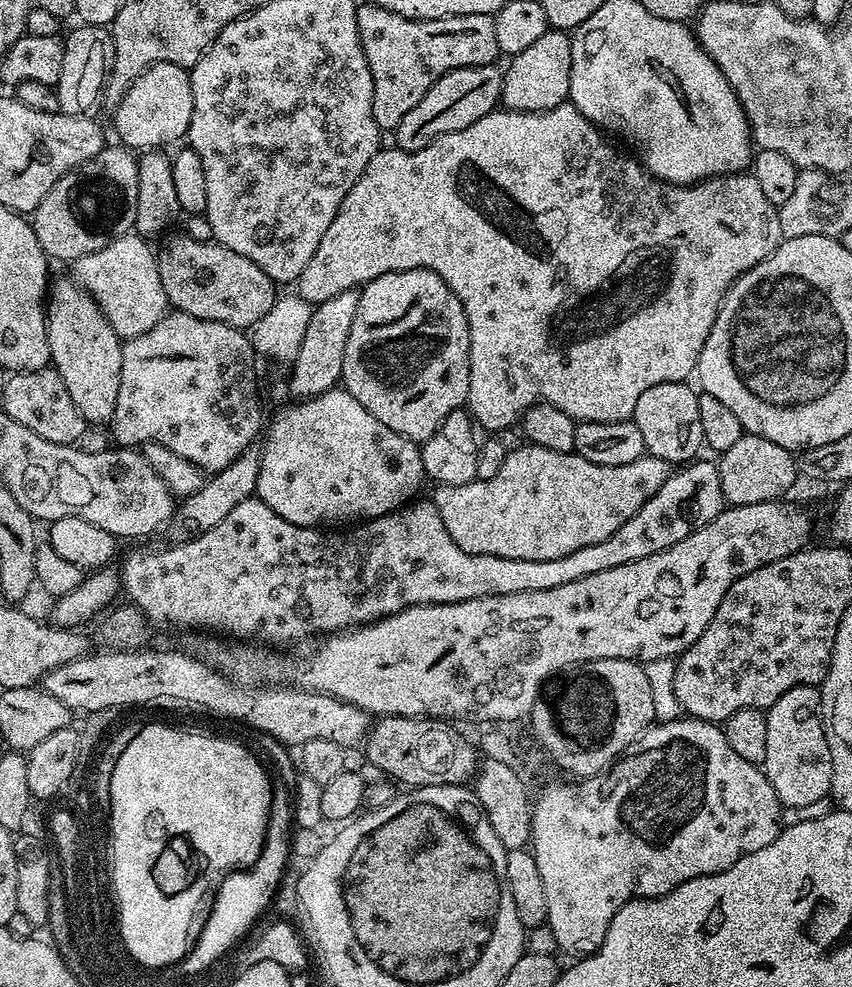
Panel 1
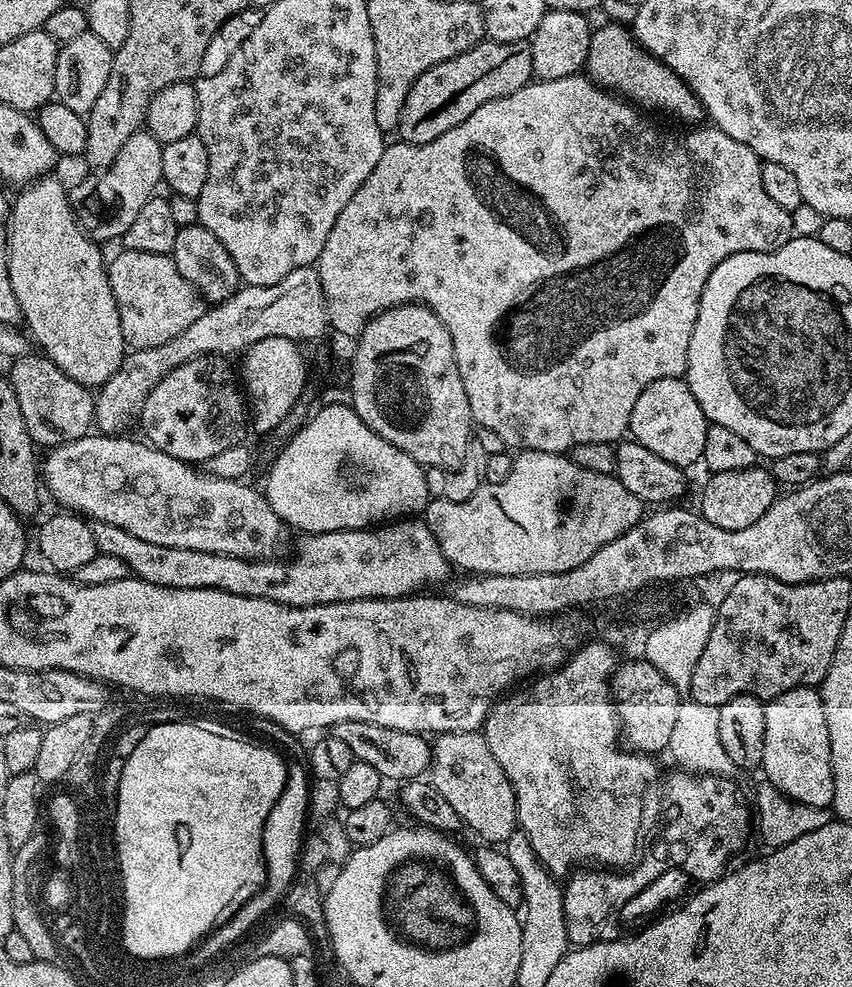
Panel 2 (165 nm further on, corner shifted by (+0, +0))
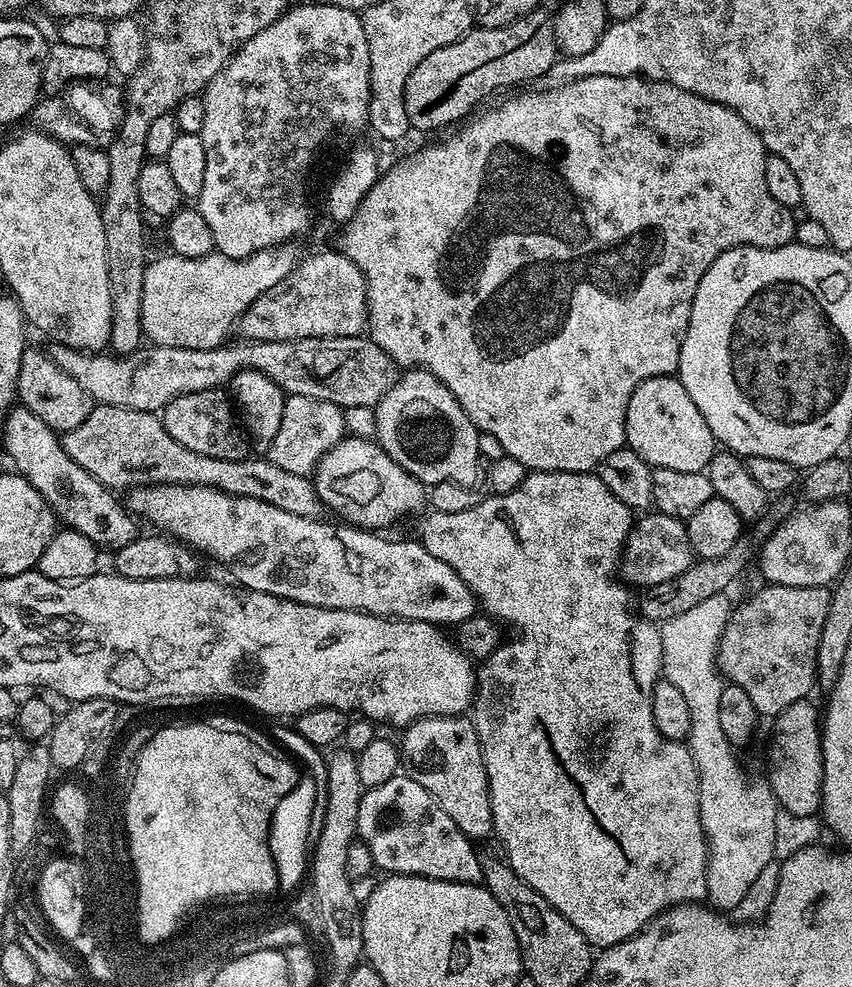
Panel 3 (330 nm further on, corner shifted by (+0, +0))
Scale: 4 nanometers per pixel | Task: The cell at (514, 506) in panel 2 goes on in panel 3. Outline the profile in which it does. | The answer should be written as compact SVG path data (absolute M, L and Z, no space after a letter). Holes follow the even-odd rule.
M529 471L524 477L522 486L518 486L518 490L510 490L510 494L502 494L501 496L495 494L485 495L476 505L470 509L462 510L461 513L440 513L432 510L428 514L429 516L424 520L424 536L422 535L424 548L430 550L430 554L434 554L434 558L442 558L442 562L446 562L446 566L450 566L456 571L458 578L462 578L462 582L466 582L466 586L470 586L470 590L477 598L479 607L487 615L495 618L497 621L503 622L505 625L507 625L506 623L513 624L516 627L517 634L520 635L514 637L513 640L505 639L500 647L494 650L494 654L487 656L479 665L476 695L470 709L470 719L472 725L476 727L476 733L482 746L482 758L486 766L486 778L488 779L488 789L490 790L490 810L492 811L492 830L495 839L500 839L500 844L504 847L504 852L502 852L503 859L513 868L514 873L518 874L518 877L523 882L526 882L527 886L533 887L538 894L546 898L554 910L558 910L558 913L562 914L563 918L568 919L571 924L577 927L577 930L585 936L590 945L600 950L611 948L613 944L628 940L631 936L643 930L654 917L659 916L662 912L667 912L669 908L675 908L678 904L695 904L703 901L708 894L706 890L708 843L704 837L702 818L698 810L698 770L694 766L694 758L690 754L687 743L678 740L667 740L658 730L656 719L654 718L652 699L654 698L656 683L662 678L664 670L662 666L662 638L660 637L660 630L653 621L647 620L646 617L640 615L639 611L634 610L634 596L632 600L631 594L627 592L629 589L621 583L617 576L620 567L620 558L624 554L624 543L628 541L628 534L632 531L632 525L634 523L633 509L627 508L622 502L618 502L618 498L614 498L614 494L610 494L610 490L606 490L606 482L602 482L602 478L596 475L595 471Z

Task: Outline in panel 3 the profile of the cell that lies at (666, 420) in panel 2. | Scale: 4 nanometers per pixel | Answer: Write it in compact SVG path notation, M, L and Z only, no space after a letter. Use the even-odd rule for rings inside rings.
M675 375L655 376L638 386L630 398L630 406L626 406L626 434L627 447L638 454L648 467L665 468L666 470L682 470L683 472L703 472L708 463L718 451L718 445L710 426L706 426L706 418L702 418L702 410L694 406L694 398L686 394L686 386Z

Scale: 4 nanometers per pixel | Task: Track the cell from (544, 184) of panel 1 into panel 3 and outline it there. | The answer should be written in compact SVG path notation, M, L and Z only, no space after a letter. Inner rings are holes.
M595 76L575 80L557 88L545 87L543 91L528 92L525 96L516 96L513 100L490 109L489 112L481 111L472 118L477 120L469 119L463 127L456 130L461 132L454 133L449 140L444 140L441 144L432 144L429 148L422 149L417 156L394 165L385 176L383 173L366 194L366 198L361 202L358 211L352 215L352 219L343 225L344 233L340 236L338 248L346 258L350 258L350 262L354 262L354 266L358 266L358 270L362 270L364 275L368 287L367 335L375 344L382 346L386 354L390 354L390 358L397 366L404 370L427 368L430 374L437 376L450 390L450 394L458 398L462 410L466 410L466 414L475 422L477 429L486 434L494 434L494 438L502 442L504 455L518 458L518 462L522 462L525 470L591 472L602 462L602 458L607 458L608 455L614 454L614 450L625 447L626 406L630 406L630 398L634 390L638 390L638 386L650 378L671 376L679 369L680 347L686 338L690 310L694 302L694 294L698 290L698 282L702 282L702 274L706 274L712 263L731 248L781 248L793 243L797 222L791 217L791 208L782 206L774 202L774 198L770 198L770 190L766 190L766 158L769 153L764 150L762 138L758 138L755 130L734 109L702 98L690 90L682 90L673 84L661 80L649 80L643 76Z

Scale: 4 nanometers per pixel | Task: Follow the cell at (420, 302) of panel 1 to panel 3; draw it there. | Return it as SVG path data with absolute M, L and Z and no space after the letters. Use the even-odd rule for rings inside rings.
M414 368L405 371L393 384L390 390L375 406L377 430L375 439L381 450L390 454L402 470L406 470L416 480L425 486L433 486L449 480L458 486L473 487L482 476L482 457L478 450L480 432L471 418L462 410L458 398L450 394L447 386L437 376L430 374L427 368Z

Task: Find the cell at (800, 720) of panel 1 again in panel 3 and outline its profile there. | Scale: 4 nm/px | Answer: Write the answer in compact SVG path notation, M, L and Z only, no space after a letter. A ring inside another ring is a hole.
M799 700L780 712L775 719L774 736L770 748L770 774L768 781L776 796L779 807L788 813L808 817L817 815L821 809L821 780L824 777L824 763L821 762L820 712L817 712L813 701Z

